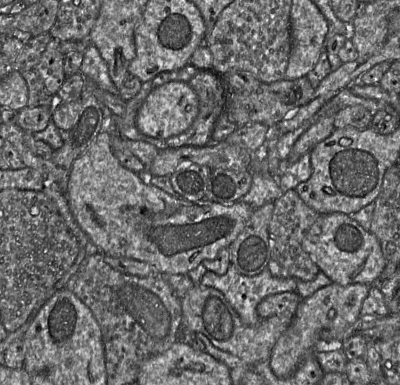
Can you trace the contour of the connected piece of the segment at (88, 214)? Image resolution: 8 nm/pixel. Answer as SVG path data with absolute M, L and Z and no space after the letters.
M100 131L92 145L73 161L68 176L66 198L75 221L88 236L90 242L98 248L98 252L115 257L124 257L149 263L153 265L160 274L187 274L189 271L197 267L204 259L214 259L221 249L228 247L235 240L239 233L244 229L255 210L243 201L237 201L230 205L212 202L207 199L198 202L190 202L185 199L176 198L151 184L146 184L140 175L123 167L113 155L111 149L111 134L105 131Z

